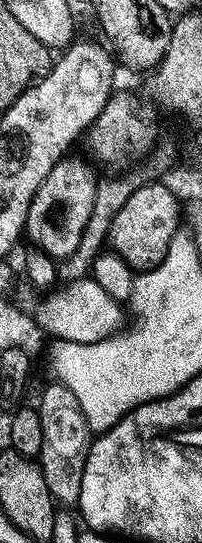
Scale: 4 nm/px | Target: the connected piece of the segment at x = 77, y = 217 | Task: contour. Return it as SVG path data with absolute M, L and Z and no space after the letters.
M78 157L57 162L36 191L27 215L25 236L43 253L61 261L74 253L94 203L97 177L91 167Z

